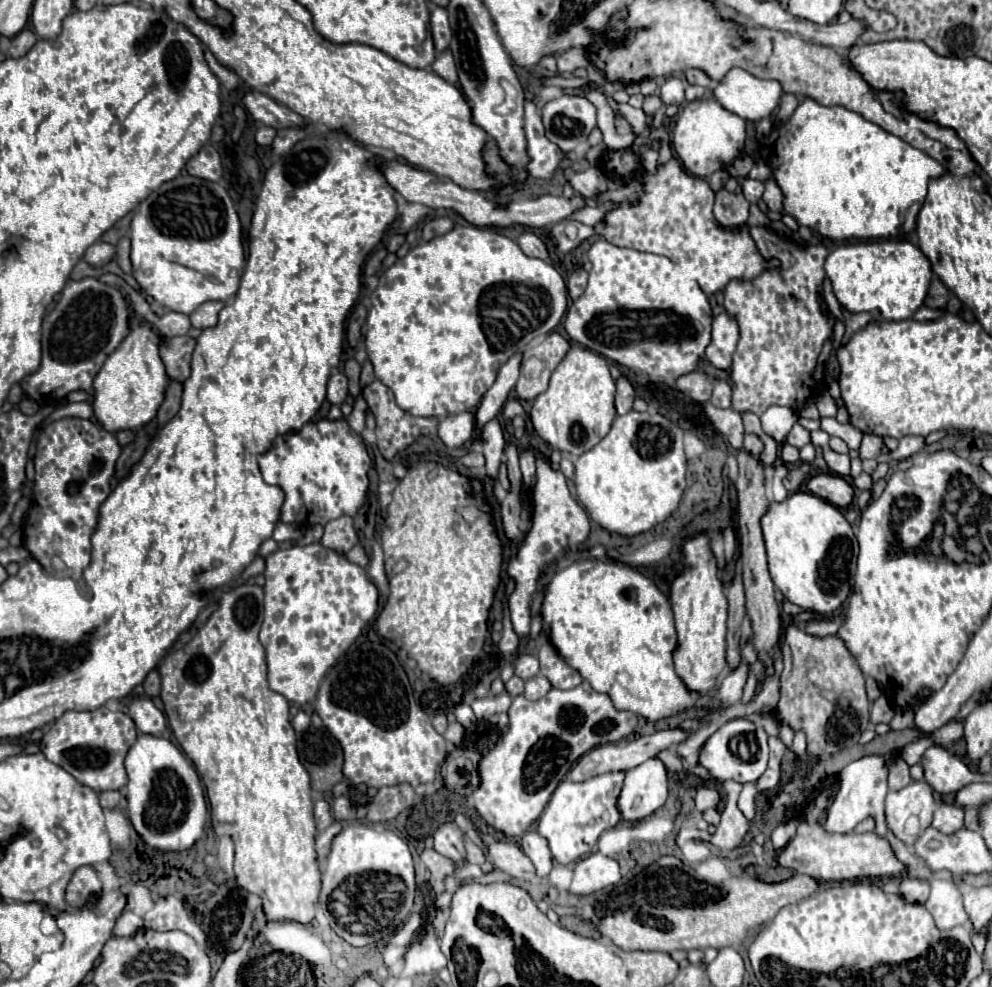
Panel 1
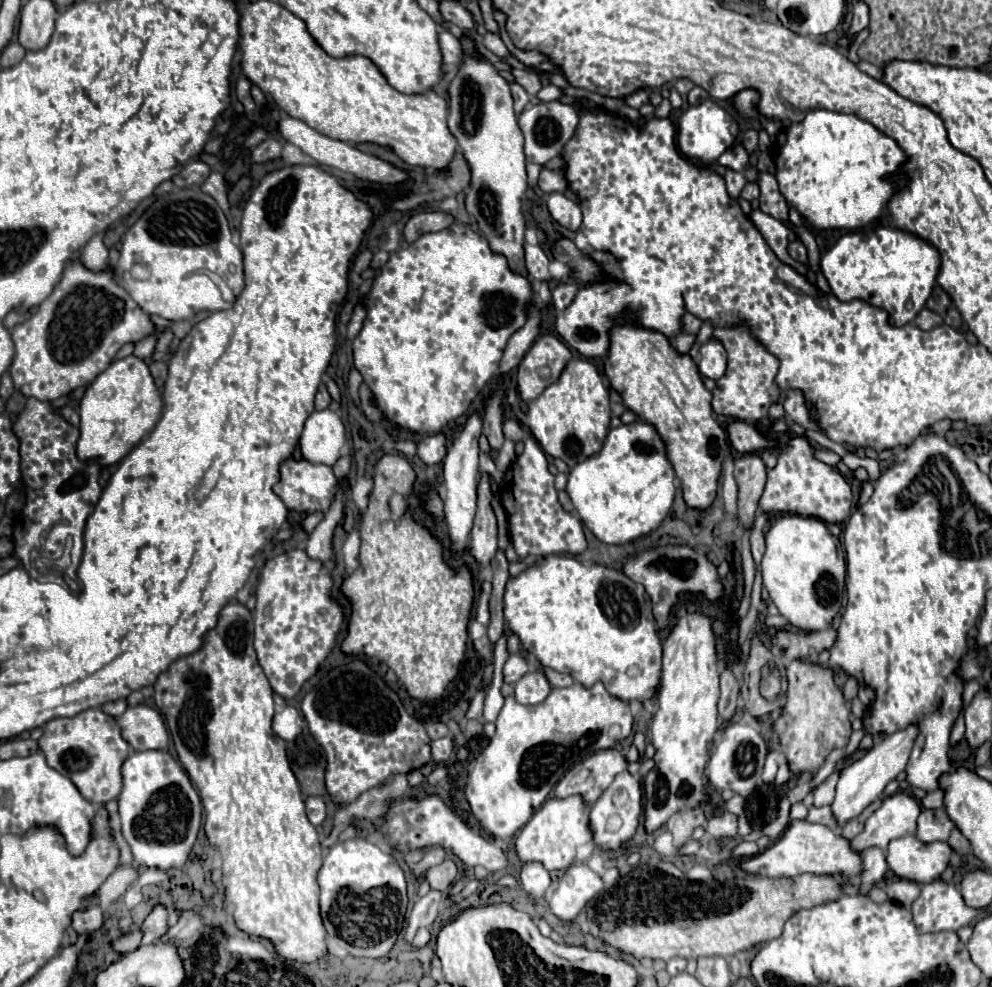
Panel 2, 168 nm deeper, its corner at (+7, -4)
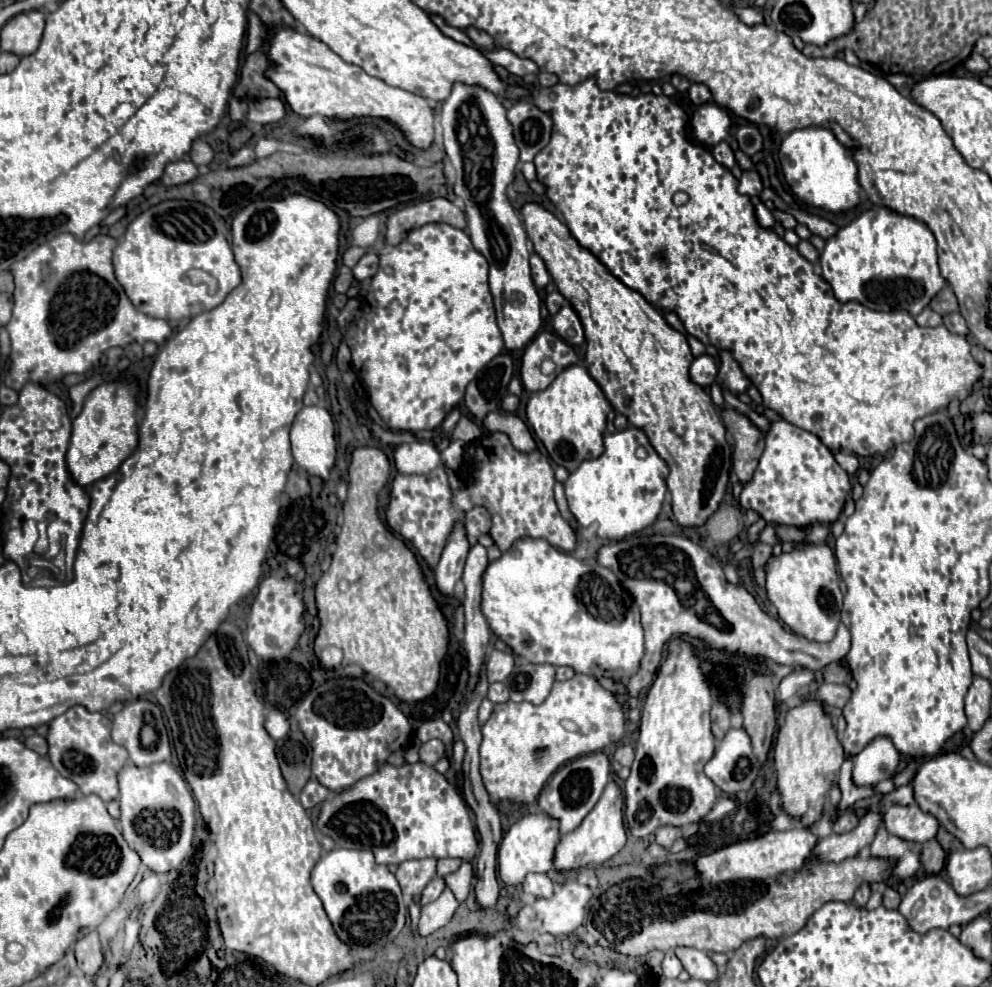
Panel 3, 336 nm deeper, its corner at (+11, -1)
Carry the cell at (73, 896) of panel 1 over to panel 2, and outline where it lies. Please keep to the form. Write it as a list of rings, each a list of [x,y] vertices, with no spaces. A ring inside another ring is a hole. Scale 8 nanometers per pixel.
[[[92,898],[90,900],[90,906],[84,910],[84,912],[76,912],[72,916],[72,928],[86,938],[86,942],[90,940],[92,932],[100,930],[102,928],[102,922],[104,922],[104,914],[100,910],[100,904],[98,904],[98,898]]]

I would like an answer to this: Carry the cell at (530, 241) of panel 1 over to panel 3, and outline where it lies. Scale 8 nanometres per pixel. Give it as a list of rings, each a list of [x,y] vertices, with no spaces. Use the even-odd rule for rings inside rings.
[[[536,253],[530,255],[530,267],[532,267],[532,279],[534,279],[536,287],[544,289],[548,285],[548,281],[550,281],[550,275],[548,275],[548,269],[546,269],[544,261]]]

